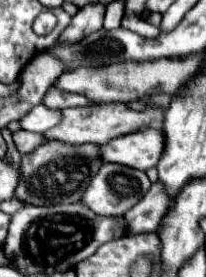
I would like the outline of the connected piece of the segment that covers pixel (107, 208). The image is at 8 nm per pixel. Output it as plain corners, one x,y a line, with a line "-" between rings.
104,163
86,187
82,203
96,215
122,217
146,195
150,185
144,171

